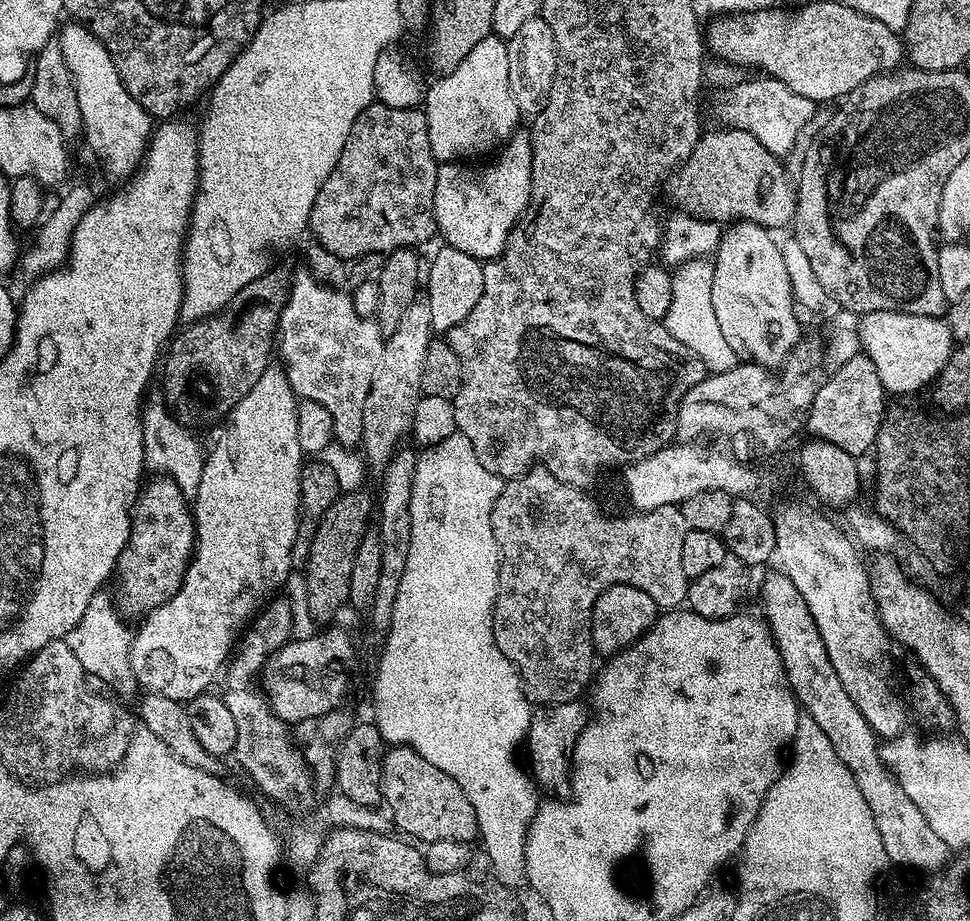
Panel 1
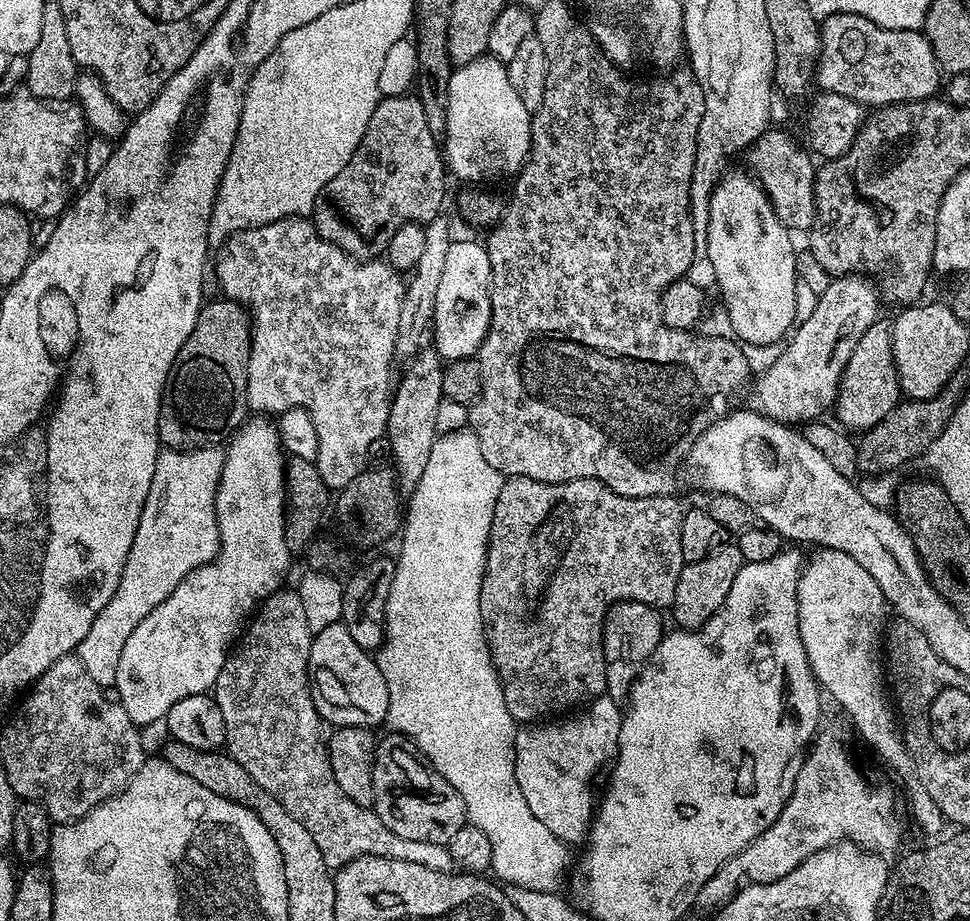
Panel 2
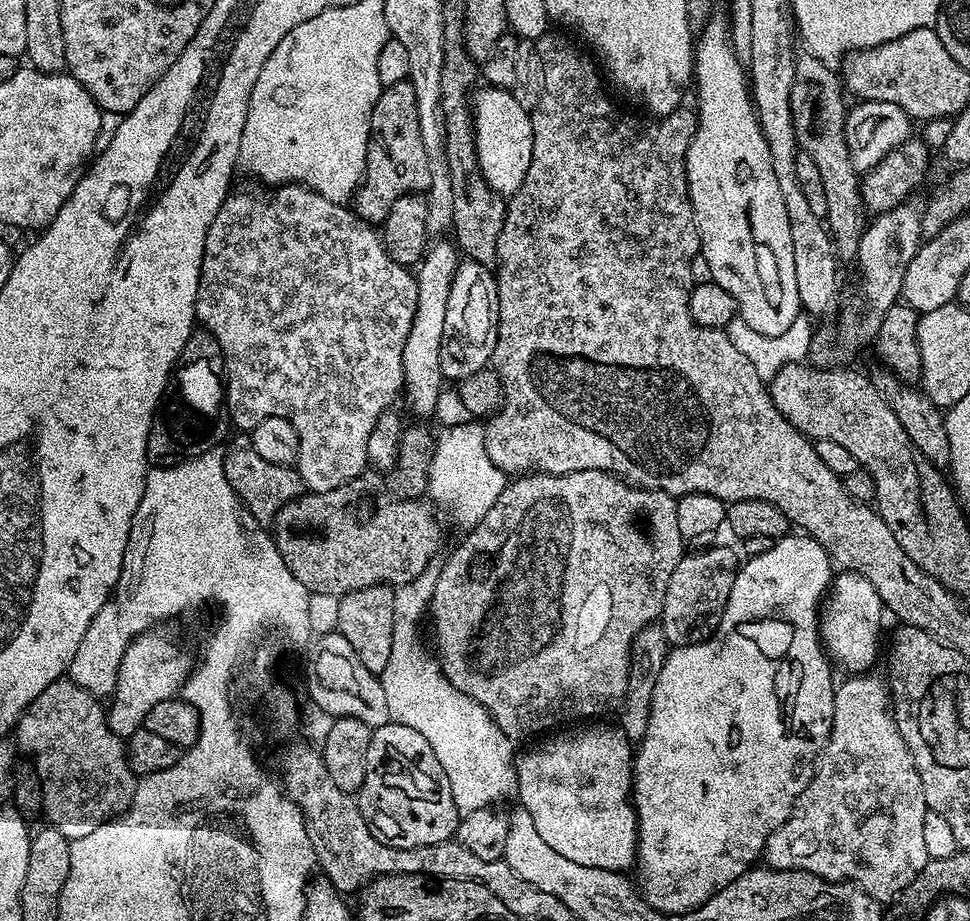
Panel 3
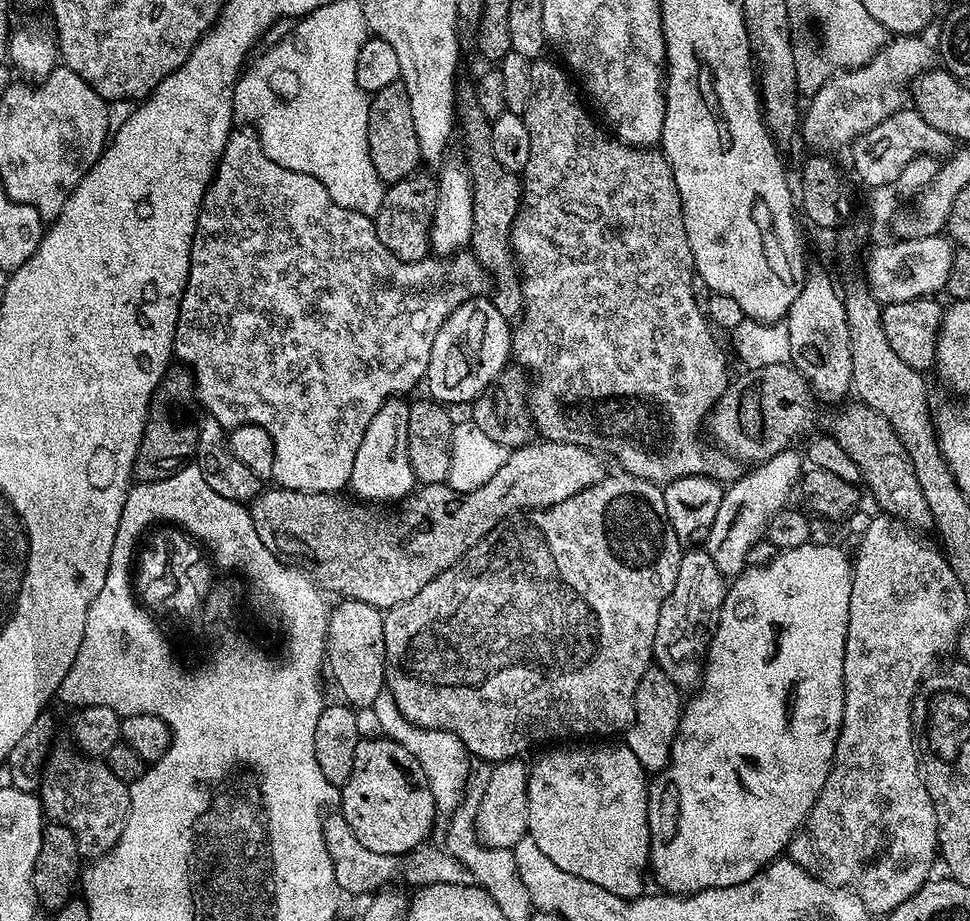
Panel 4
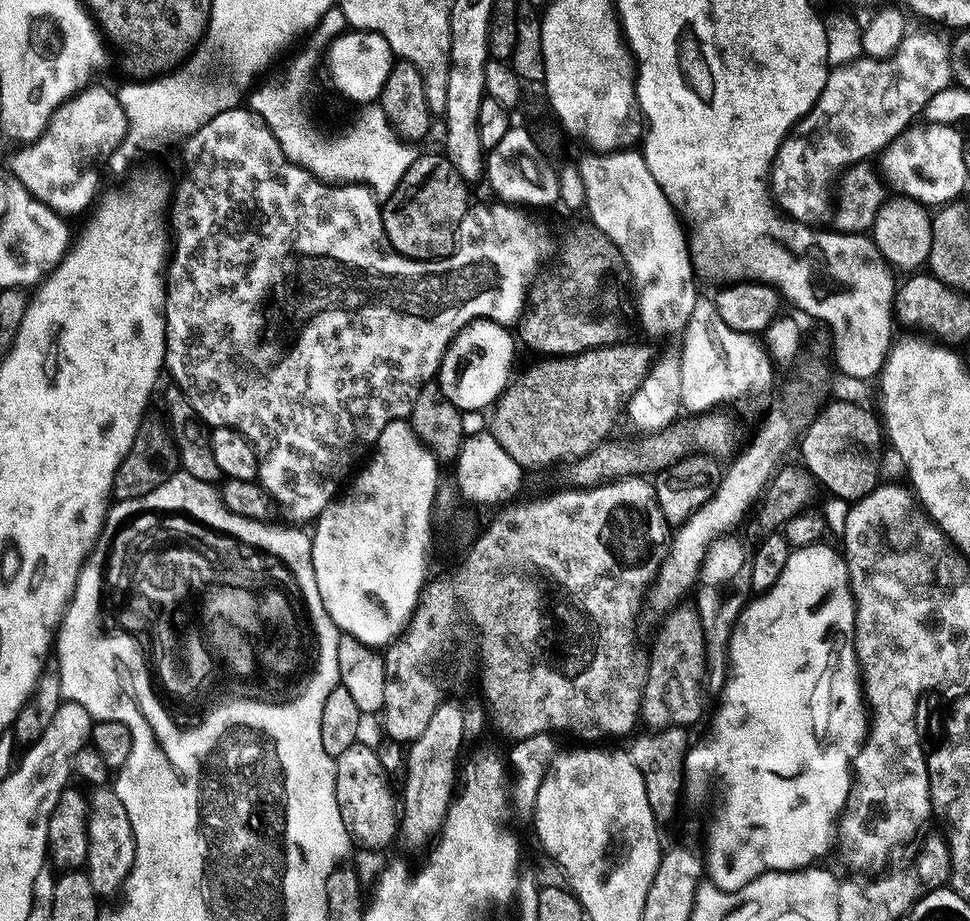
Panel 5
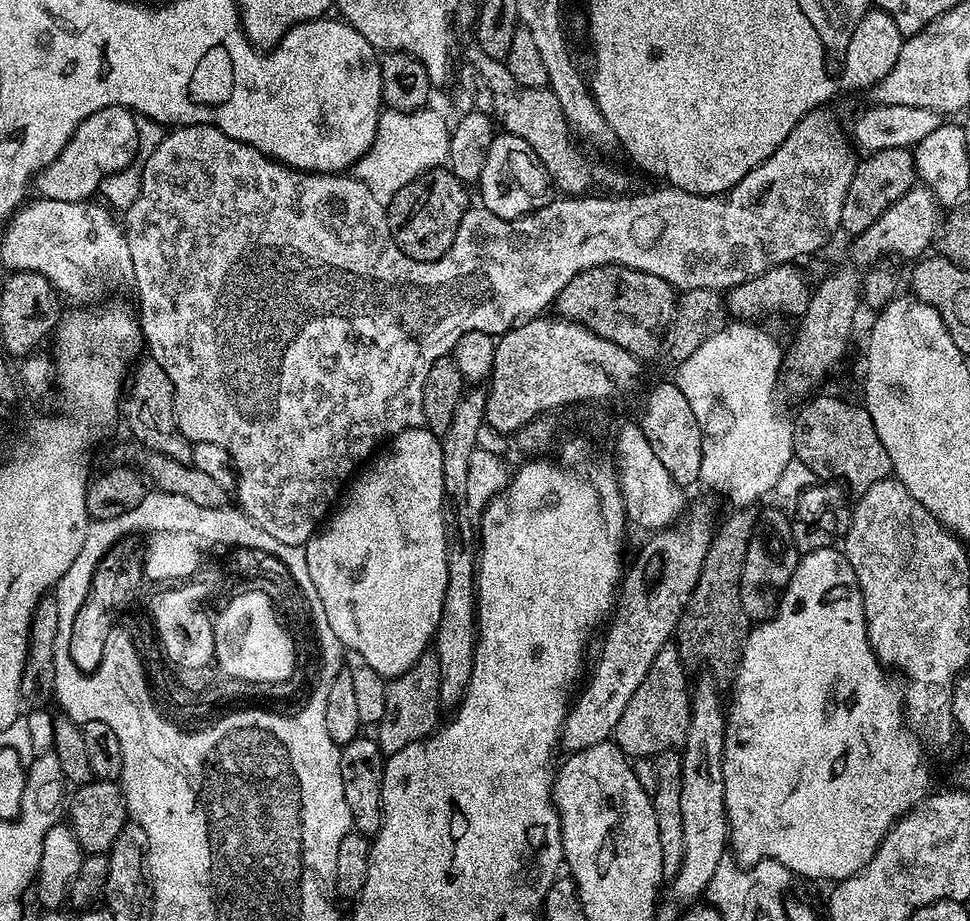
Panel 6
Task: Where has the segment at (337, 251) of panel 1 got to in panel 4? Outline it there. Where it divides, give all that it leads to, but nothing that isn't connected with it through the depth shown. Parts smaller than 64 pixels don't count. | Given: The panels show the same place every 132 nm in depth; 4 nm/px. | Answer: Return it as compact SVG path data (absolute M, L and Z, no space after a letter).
M401 79L390 82L390 86L382 86L382 90L371 93L368 105L368 149L370 160L378 170L385 185L397 184L402 178L413 175L422 161L418 150L418 134L414 134L414 118L410 114L410 94L406 94L406 86Z

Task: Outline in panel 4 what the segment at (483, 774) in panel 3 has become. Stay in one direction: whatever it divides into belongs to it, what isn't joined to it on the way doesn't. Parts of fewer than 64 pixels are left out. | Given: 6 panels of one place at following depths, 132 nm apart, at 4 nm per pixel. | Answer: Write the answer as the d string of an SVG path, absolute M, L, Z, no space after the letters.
M387 690L378 694L374 707L381 722L383 735L387 739L399 740L401 744L406 745L424 767L424 772L428 776L432 793L436 799L437 809L452 810L456 808L458 794L464 792L470 773L470 763L468 764L470 753L463 741L456 733L442 728L421 728L419 724L411 724L402 714L402 710L398 710L391 692Z

